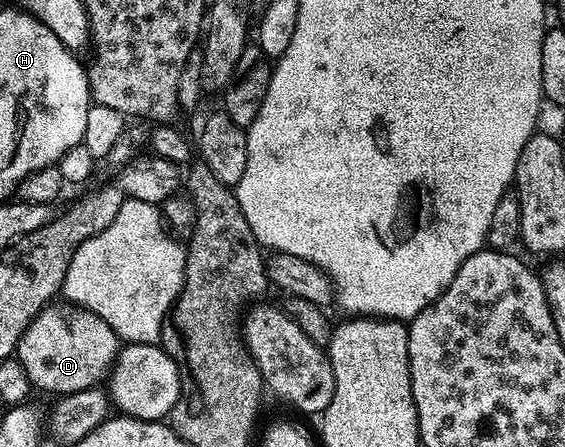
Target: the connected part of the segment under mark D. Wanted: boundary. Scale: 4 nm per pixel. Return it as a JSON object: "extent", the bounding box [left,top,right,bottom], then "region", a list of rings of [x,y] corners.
{"extent":[16,303,120,398],"region":[[[61,303],[42,309],[28,330],[24,330],[16,353],[31,385],[37,391],[39,388],[42,392],[55,392],[58,398],[99,387],[109,377],[120,351],[118,336],[108,322],[86,308]]]}

